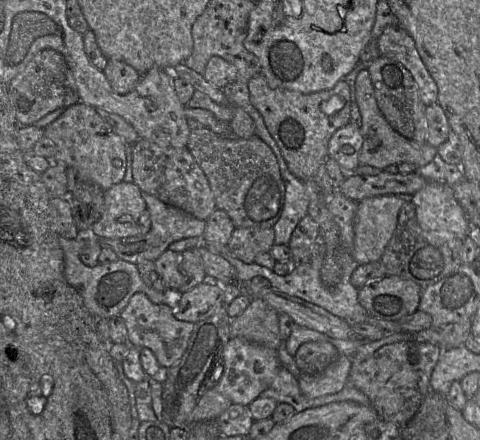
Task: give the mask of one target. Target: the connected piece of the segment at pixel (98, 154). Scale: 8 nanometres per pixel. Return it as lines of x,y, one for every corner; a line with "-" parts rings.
79,102
64,112
44,129
45,137
55,146
52,162
77,169
81,179
95,182
105,191
124,181
126,174
126,142
97,113
95,107

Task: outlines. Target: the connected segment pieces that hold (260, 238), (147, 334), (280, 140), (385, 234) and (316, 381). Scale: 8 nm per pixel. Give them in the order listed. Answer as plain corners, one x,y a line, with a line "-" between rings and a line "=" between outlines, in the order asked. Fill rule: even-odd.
235,228
225,248
230,256
252,264
257,254
269,253
274,244
273,228
=
143,293
133,294
119,316
127,328
127,344
151,350
164,369
173,368
179,362
194,328
194,323
176,319
170,304
155,304
=
260,73
248,81
250,100
259,111
277,143
292,174
302,181
315,181
321,166
330,157
329,141
334,132
351,121
351,92
345,80
340,80
332,89
313,93
270,87
=
380,195
366,198
359,202
354,220
354,244
352,257
358,264
381,261
398,222
402,205
410,195
=
339,355
322,372
314,375
301,374
297,377
300,390
308,397
319,397
340,392
349,379
352,361

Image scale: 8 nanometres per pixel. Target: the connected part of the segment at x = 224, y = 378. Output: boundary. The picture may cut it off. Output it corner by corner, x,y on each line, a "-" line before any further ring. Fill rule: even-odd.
231,337
224,346
223,366
223,374
213,386
213,390
228,398
232,404
245,406
260,397
282,367
277,351
240,337

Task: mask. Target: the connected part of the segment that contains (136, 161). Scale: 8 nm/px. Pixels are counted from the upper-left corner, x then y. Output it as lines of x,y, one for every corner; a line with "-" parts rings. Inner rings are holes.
147,139
132,145
133,183
162,202
180,208
200,220
216,210
209,181
187,147
160,146

